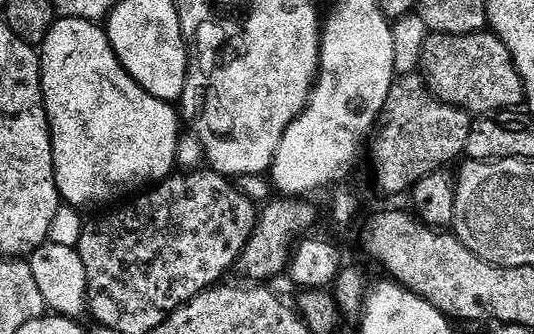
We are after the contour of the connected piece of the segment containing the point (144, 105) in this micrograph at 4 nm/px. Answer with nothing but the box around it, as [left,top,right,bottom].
[39,17,183,207]

